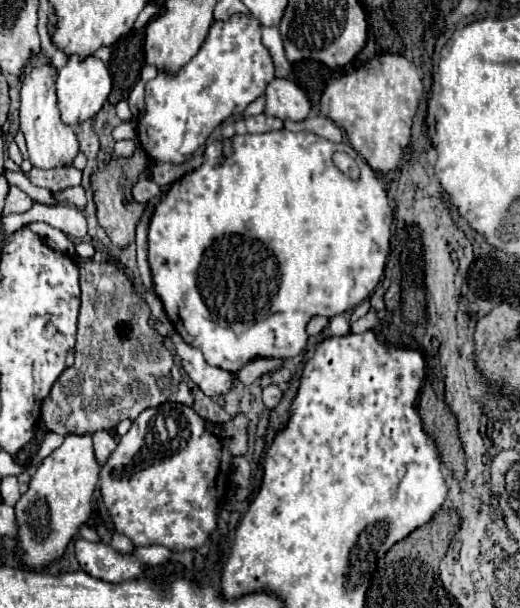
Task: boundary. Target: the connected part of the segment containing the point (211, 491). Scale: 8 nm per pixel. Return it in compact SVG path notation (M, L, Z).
M162 404L144 410L122 436L100 472L102 498L116 530L132 538L136 546L160 544L170 550L192 550L202 546L216 530L218 504L228 490L230 458L234 456L234 452L228 450L232 440L216 432L218 428L214 424L202 420L192 408L184 408L182 404Z

